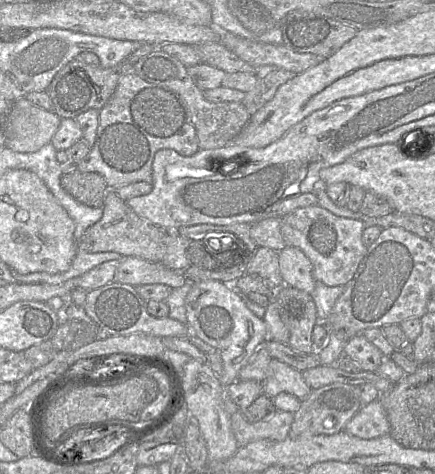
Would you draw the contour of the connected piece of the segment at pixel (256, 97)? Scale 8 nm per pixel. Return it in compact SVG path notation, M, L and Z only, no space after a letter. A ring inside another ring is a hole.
M264 65L256 69L256 86L246 93L242 104L252 116L266 103L272 100L278 88L296 74L273 65Z

